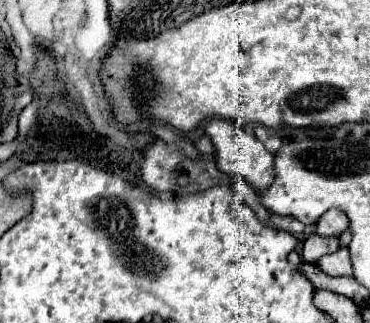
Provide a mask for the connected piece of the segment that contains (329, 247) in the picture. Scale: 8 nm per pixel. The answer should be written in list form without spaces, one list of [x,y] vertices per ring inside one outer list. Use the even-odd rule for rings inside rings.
[[[309,236],[303,244],[303,260],[305,262],[317,262],[321,256],[331,254],[339,250],[339,240],[337,238],[321,238],[321,236]]]

